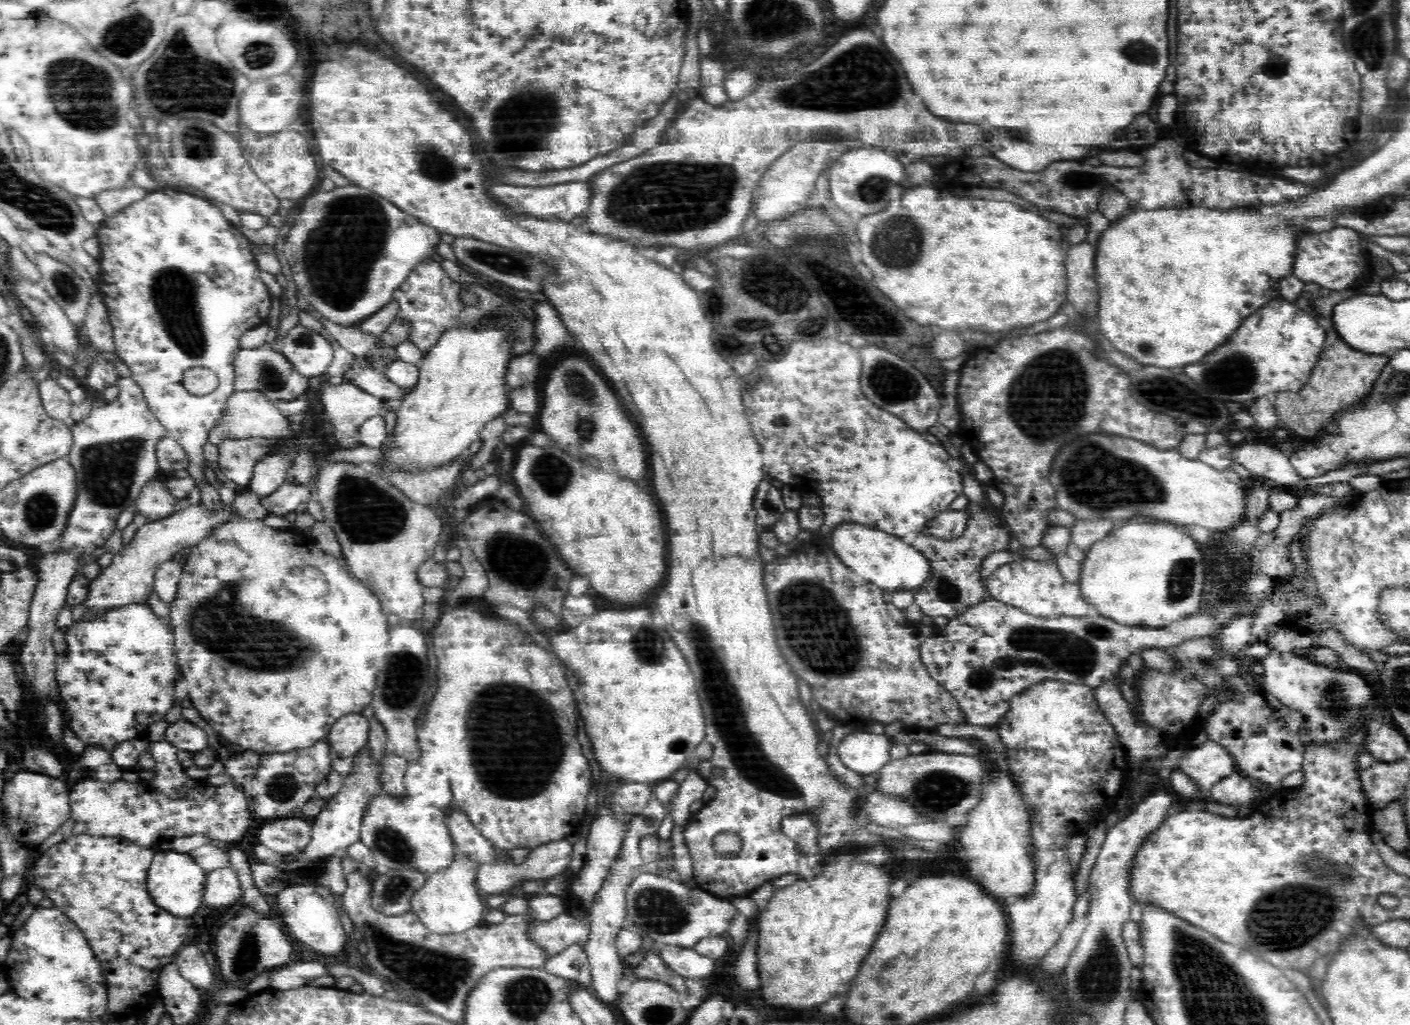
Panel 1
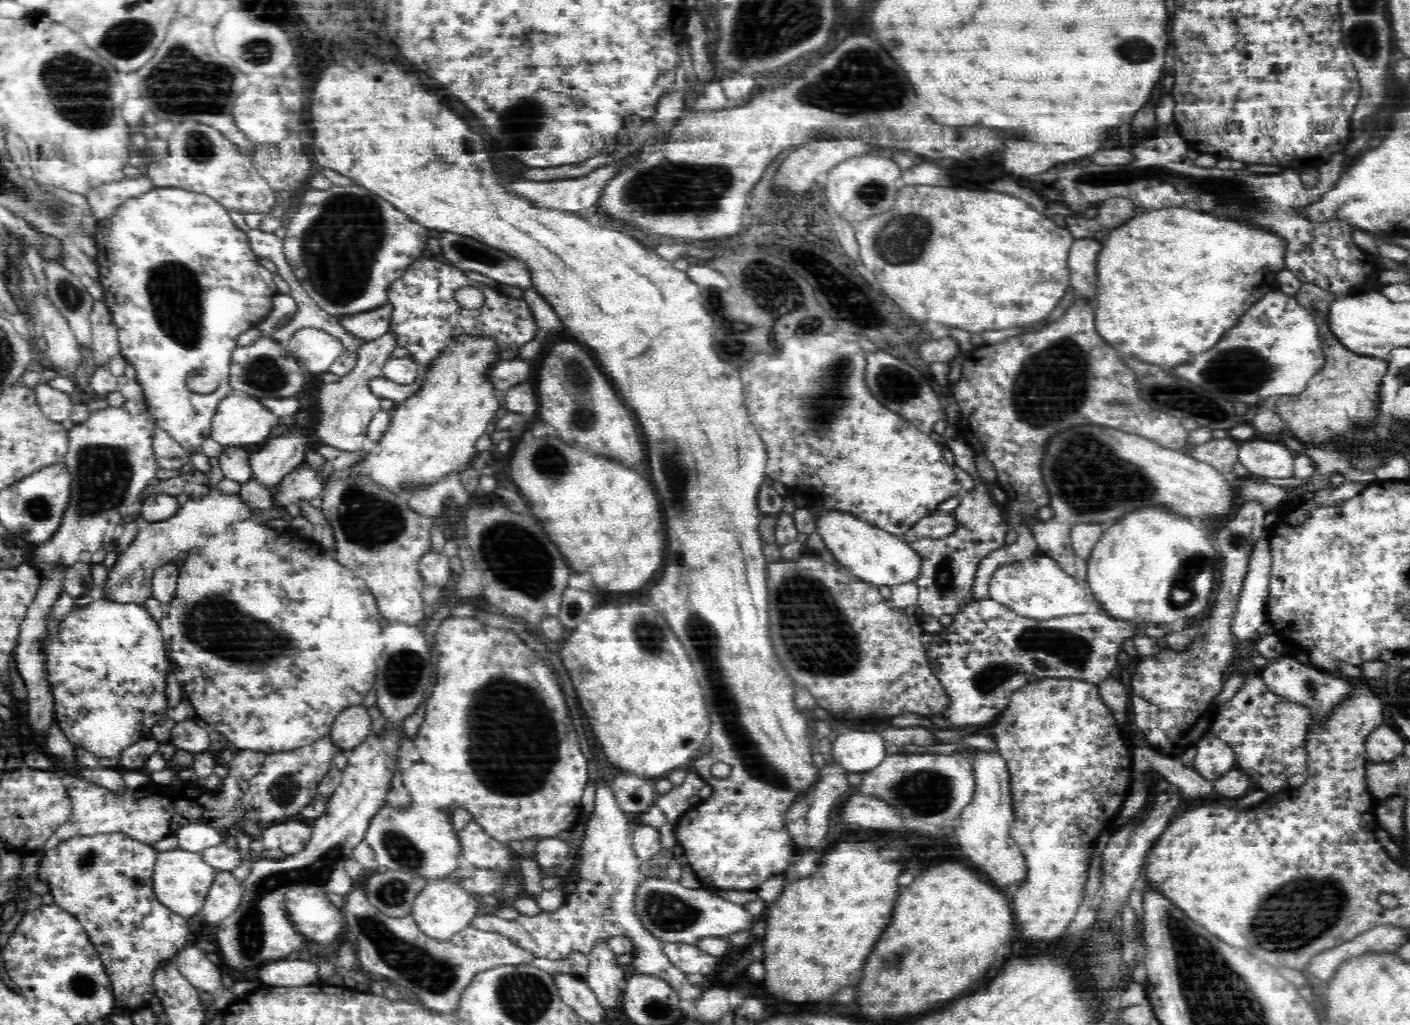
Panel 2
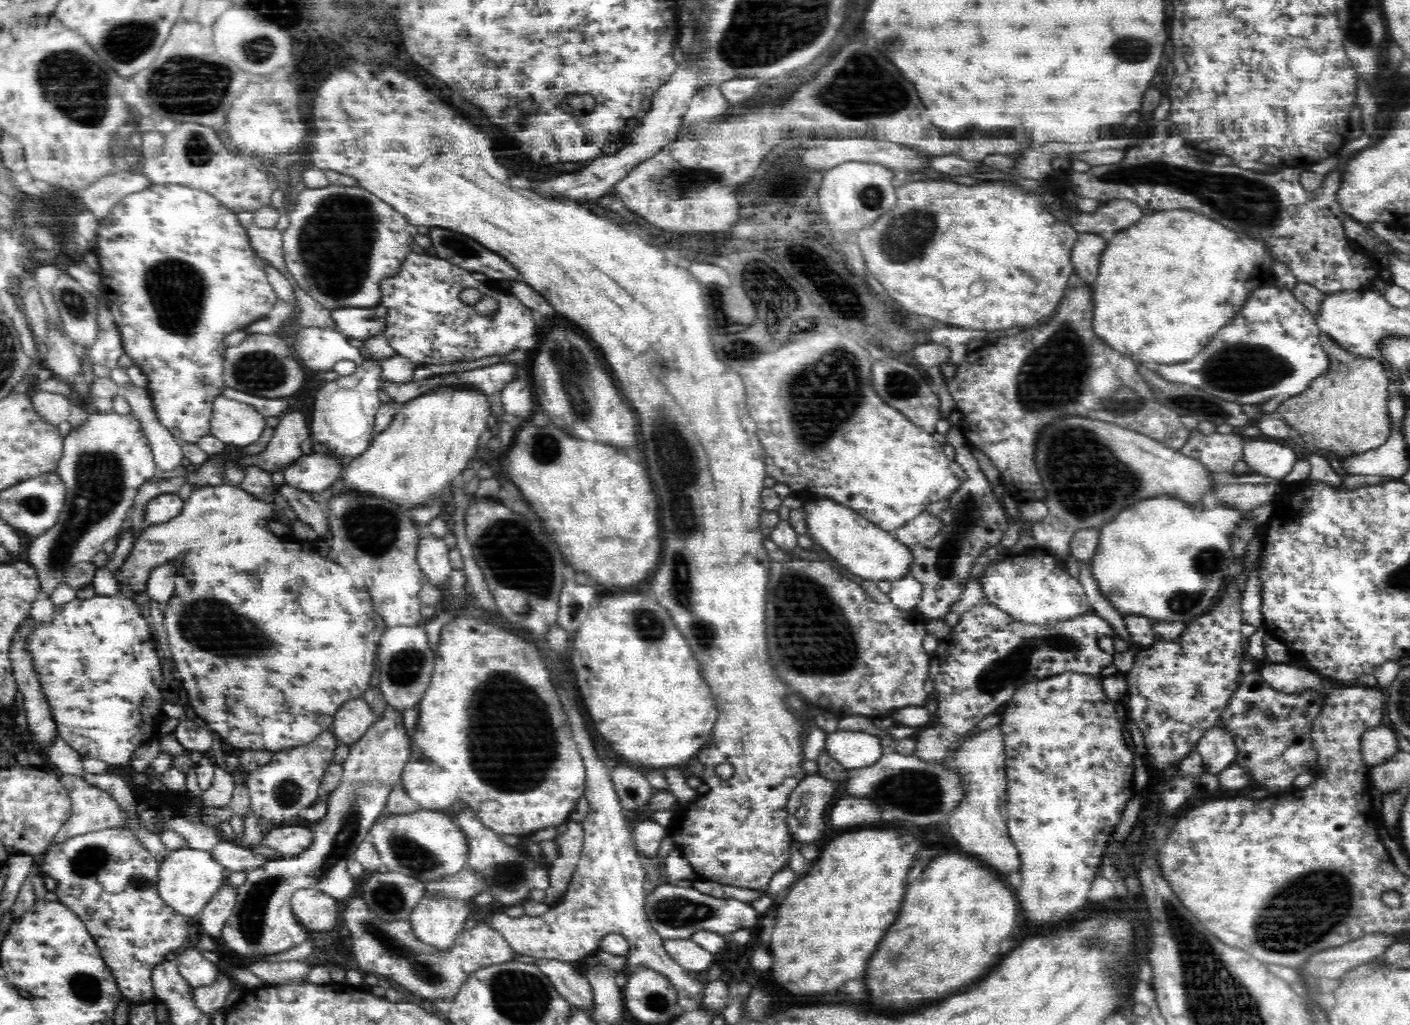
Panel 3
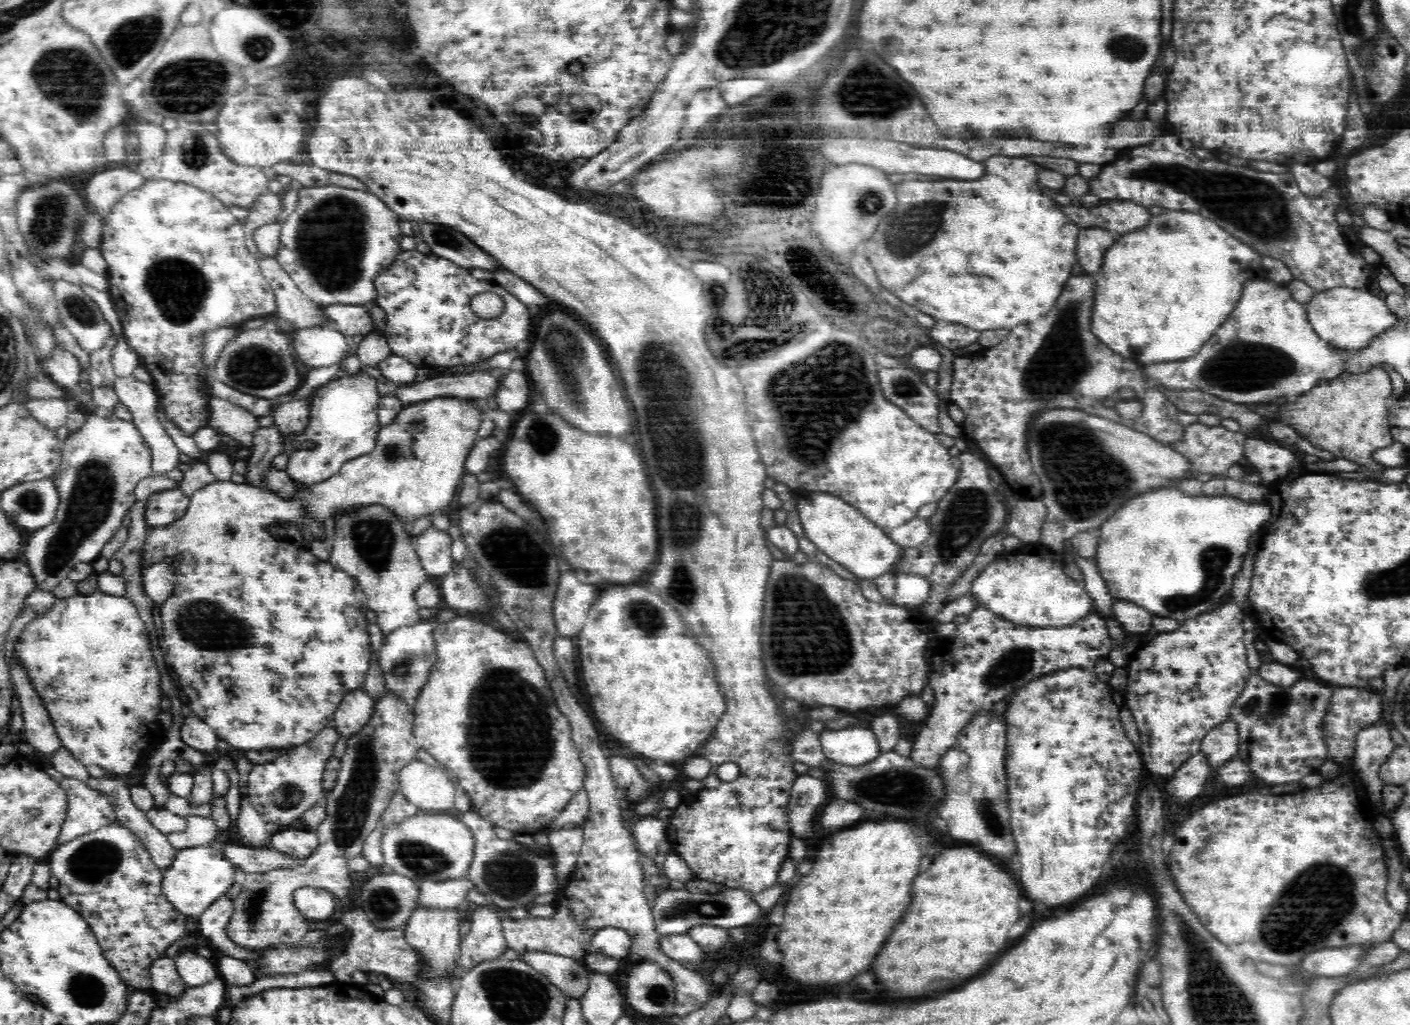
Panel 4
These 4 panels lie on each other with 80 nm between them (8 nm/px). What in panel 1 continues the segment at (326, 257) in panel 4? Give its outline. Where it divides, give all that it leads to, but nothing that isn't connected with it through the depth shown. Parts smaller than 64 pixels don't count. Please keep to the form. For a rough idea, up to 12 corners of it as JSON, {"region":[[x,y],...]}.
{"region":[[354,184],[303,201],[297,292],[359,329],[443,230]]}

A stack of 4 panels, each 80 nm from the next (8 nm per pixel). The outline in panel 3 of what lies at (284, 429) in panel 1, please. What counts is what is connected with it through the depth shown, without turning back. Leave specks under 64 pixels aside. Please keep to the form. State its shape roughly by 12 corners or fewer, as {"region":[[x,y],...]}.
{"region":[[222,395],[211,436],[244,448],[260,440],[267,418],[253,404]]}

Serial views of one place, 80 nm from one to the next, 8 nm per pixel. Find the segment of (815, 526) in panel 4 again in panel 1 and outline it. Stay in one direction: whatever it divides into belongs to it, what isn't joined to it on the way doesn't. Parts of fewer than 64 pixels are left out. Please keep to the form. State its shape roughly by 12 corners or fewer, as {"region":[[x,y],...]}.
{"region":[[842,525],[829,544],[860,580],[916,598],[933,564],[900,538]]}

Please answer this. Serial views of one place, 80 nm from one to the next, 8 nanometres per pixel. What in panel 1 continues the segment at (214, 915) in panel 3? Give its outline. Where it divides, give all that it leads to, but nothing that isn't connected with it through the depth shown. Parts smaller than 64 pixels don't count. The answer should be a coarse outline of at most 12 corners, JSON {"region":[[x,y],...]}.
{"region":[[230,866],[207,871],[203,903],[233,906],[241,897],[240,881]]}

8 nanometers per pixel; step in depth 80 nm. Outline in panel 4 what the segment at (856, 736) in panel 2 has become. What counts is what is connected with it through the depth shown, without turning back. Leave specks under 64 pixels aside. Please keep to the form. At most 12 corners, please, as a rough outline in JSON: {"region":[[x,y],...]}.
{"region":[[871,728],[821,733],[826,758],[860,767],[881,754]]}

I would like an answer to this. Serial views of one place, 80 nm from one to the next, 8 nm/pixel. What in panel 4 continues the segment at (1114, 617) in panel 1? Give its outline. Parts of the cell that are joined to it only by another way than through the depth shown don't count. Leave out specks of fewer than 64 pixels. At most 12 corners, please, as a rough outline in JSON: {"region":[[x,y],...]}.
{"region":[[1162,489],[1097,529],[1115,602],[1218,608],[1268,503]]}

